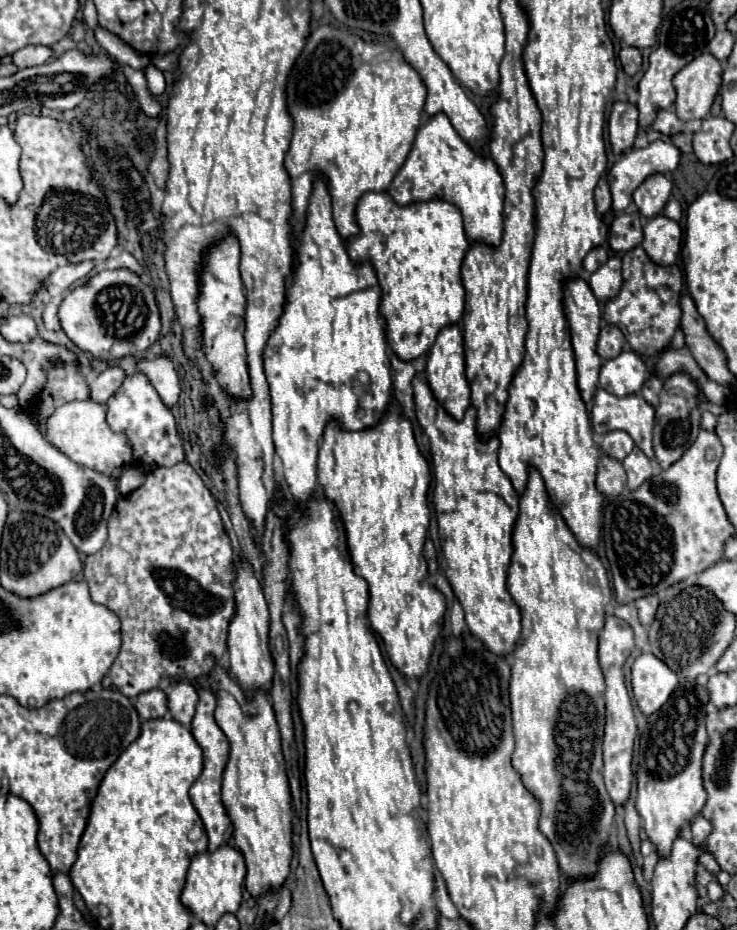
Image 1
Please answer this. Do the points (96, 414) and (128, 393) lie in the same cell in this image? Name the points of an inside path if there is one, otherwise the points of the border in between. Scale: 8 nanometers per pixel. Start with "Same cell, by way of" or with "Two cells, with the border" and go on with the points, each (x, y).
Two cells, with the border (106, 404), (106, 421), (108, 422), (110, 429), (114, 430), (116, 433), (123, 433), (128, 438), (128, 443), (131, 445), (132, 465)

